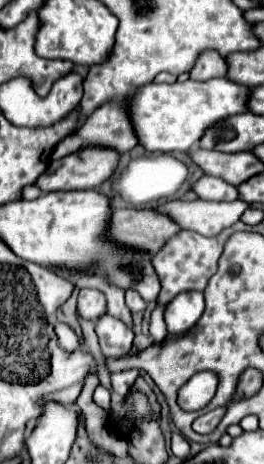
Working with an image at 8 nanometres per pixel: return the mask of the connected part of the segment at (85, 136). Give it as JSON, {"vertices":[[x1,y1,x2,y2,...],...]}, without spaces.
{"vertices":[[107,101,105,105,97,107,91,113,91,117,83,121,83,125,77,129,77,133,67,135,65,139,61,139,55,145,51,159,65,157,87,145,115,149,117,153,131,151,137,145,133,125,129,121,129,115,125,113,123,103]]}

